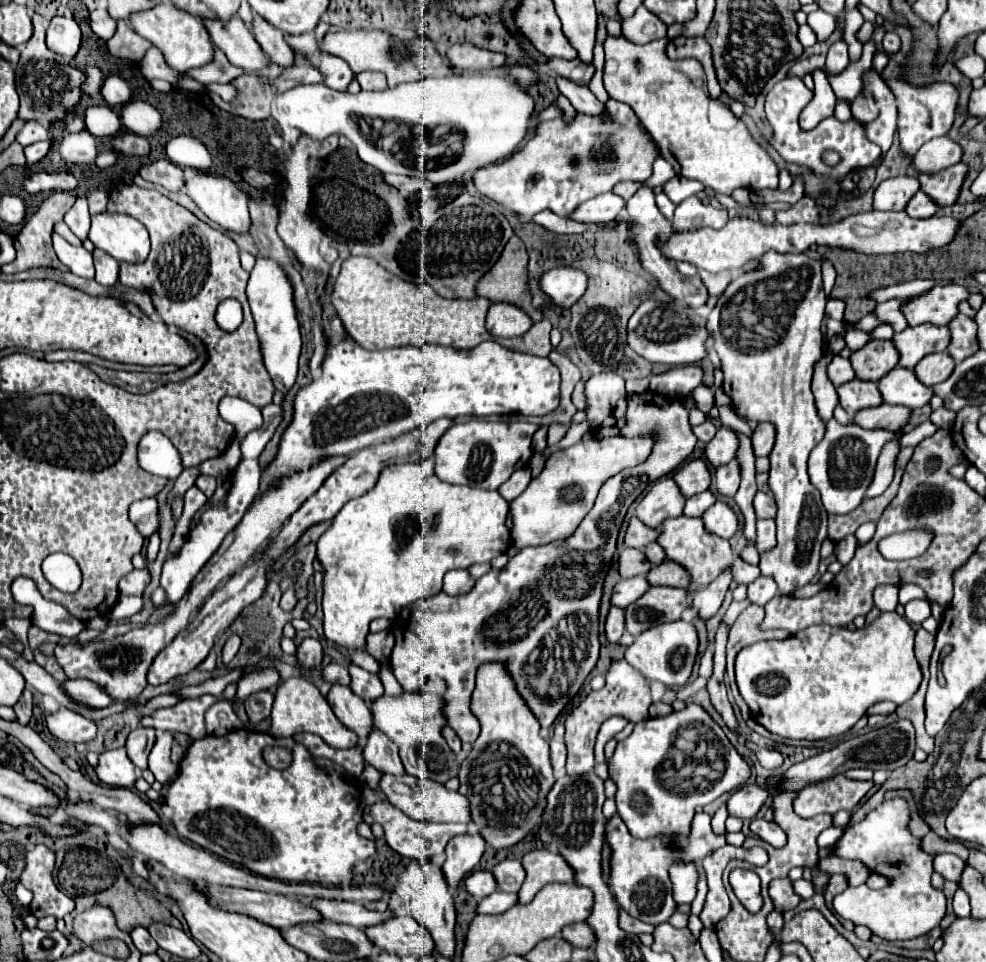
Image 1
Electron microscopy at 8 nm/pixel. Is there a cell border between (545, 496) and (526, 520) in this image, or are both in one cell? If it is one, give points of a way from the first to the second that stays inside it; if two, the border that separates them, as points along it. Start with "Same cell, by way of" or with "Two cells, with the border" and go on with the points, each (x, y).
Same cell, by way of (541, 512)

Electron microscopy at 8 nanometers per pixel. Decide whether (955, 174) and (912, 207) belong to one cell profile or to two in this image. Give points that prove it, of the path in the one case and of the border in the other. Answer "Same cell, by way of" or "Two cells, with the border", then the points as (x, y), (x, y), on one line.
Two cells, with the border (920, 190), (923, 190), (923, 193), (926, 193), (940, 208)

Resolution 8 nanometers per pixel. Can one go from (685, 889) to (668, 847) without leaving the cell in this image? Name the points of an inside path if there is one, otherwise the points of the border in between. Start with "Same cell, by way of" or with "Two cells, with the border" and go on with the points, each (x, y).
Two cells, with the border (678, 904), (673, 899), (672, 881), (669, 875), (669, 869), (676, 863), (695, 861)

